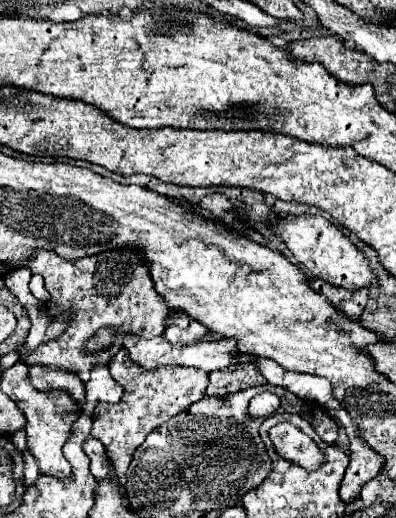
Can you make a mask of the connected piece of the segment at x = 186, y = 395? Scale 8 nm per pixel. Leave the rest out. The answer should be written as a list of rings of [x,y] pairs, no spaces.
[[[120,348],[120,352],[110,360],[108,366],[112,378],[124,388],[124,394],[118,404],[106,404],[106,402],[96,404],[92,412],[90,434],[92,438],[98,438],[106,446],[106,452],[114,462],[116,478],[120,480],[120,486],[124,486],[126,478],[124,474],[132,462],[134,450],[162,422],[166,422],[180,410],[204,398],[204,390],[208,386],[208,374],[204,374],[204,370],[192,370],[184,366],[160,366],[156,370],[144,370],[128,358],[128,350],[124,348]]]

